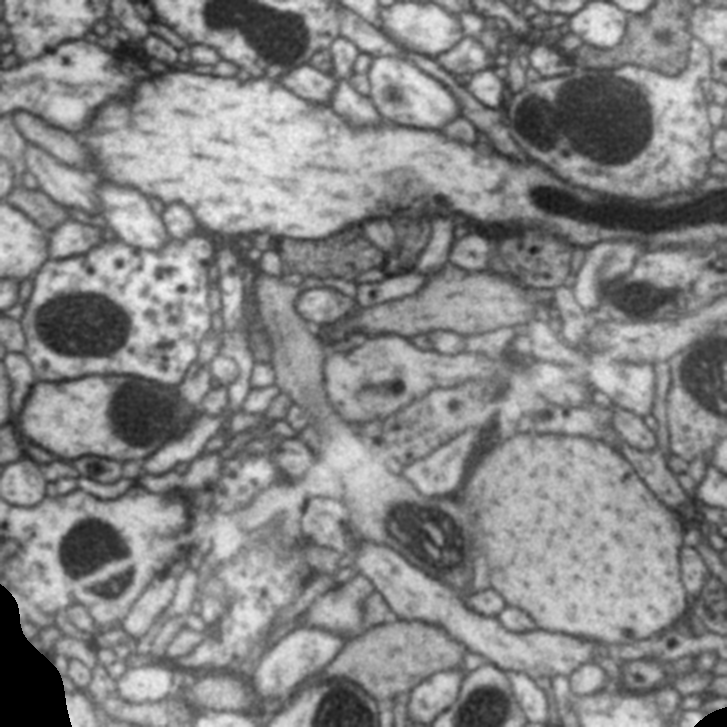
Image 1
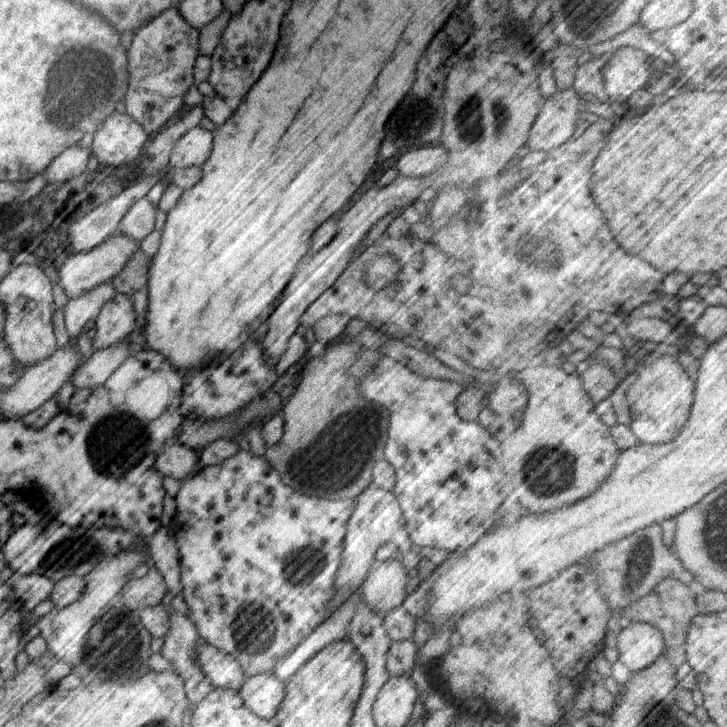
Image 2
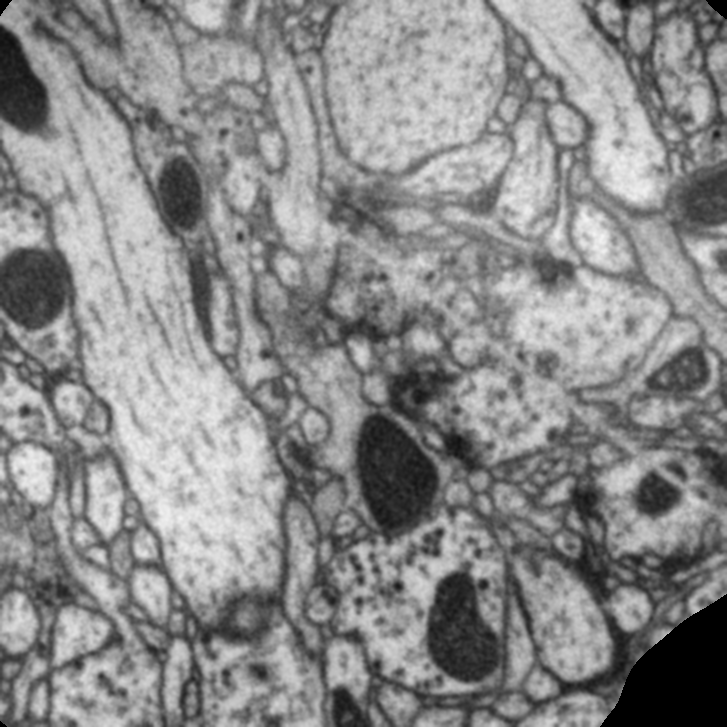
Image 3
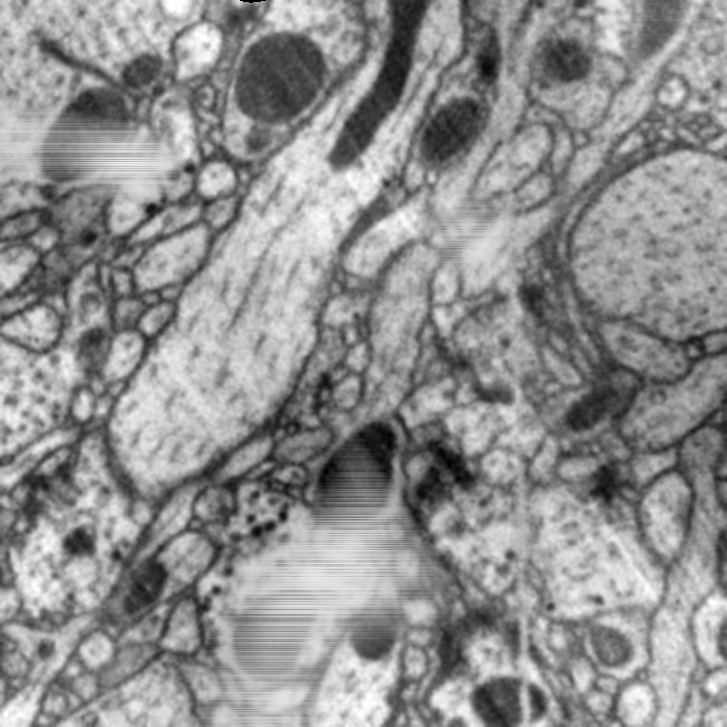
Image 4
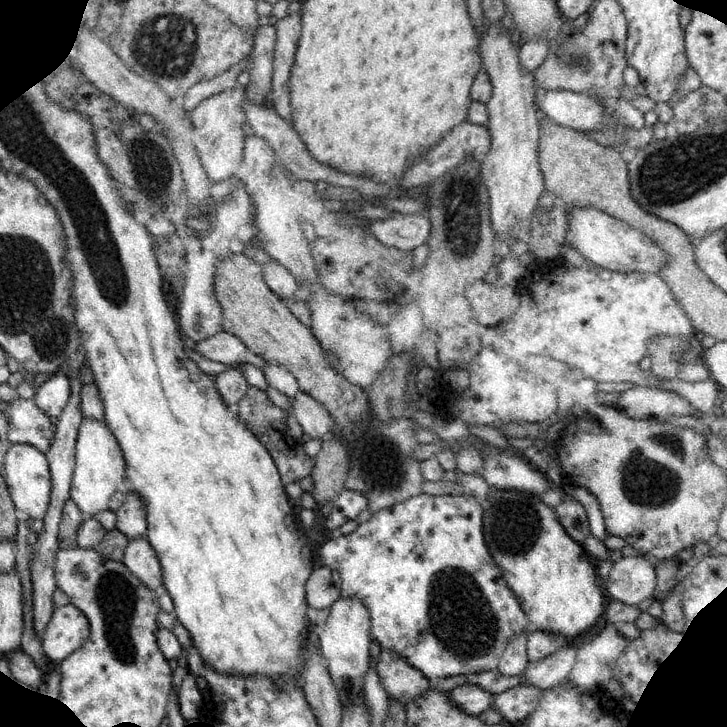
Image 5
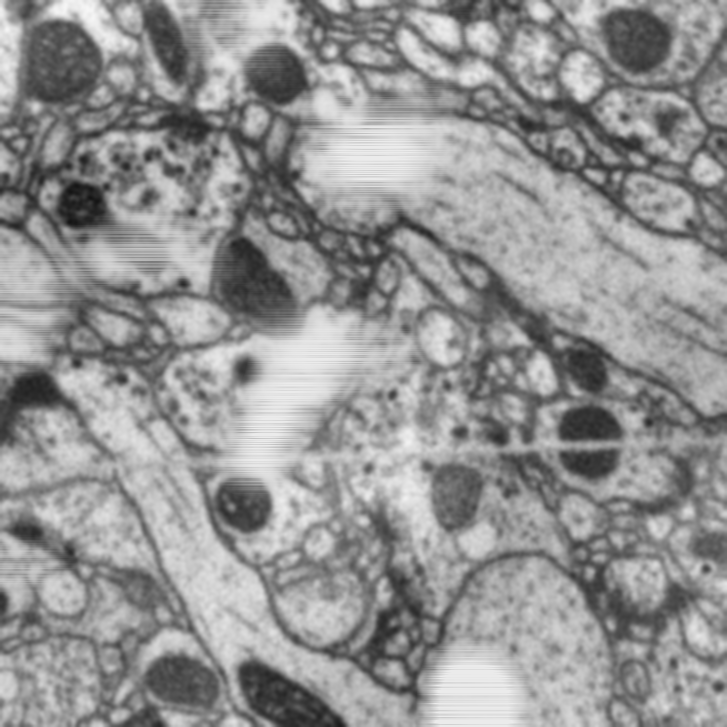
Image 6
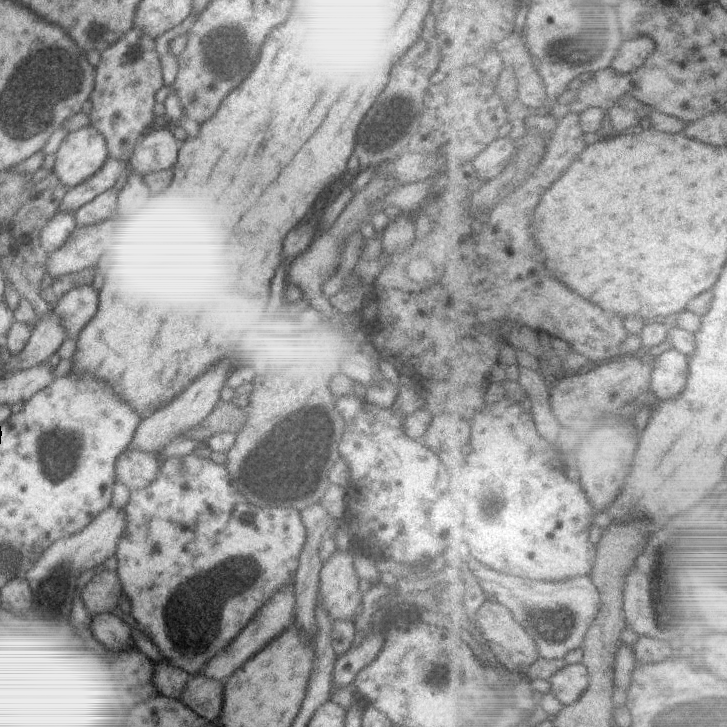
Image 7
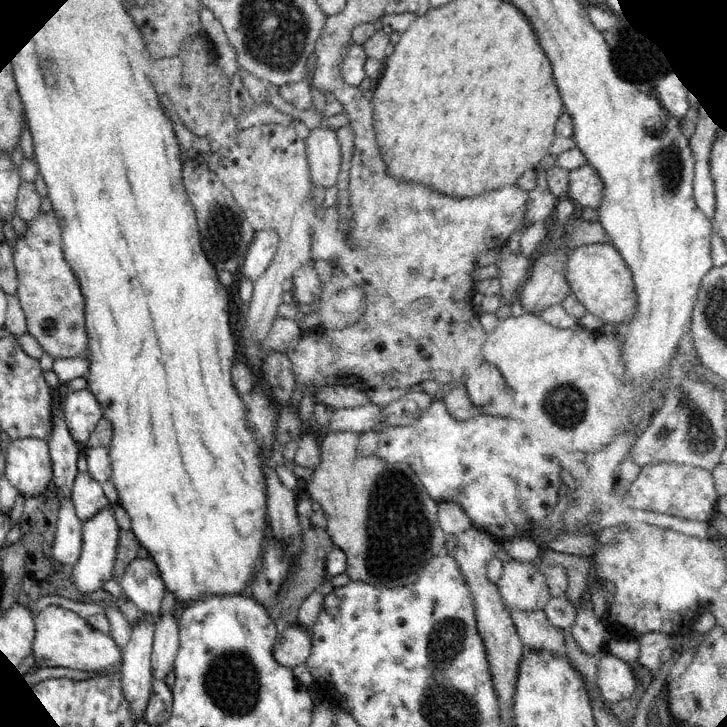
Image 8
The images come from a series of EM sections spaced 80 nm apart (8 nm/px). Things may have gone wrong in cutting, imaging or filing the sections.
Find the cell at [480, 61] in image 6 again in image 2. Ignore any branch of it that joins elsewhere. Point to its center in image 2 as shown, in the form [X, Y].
[79, 311]

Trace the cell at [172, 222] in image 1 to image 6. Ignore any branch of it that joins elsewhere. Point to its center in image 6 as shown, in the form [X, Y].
[255, 118]

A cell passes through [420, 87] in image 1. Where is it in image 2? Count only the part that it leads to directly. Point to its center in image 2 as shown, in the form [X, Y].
[81, 271]

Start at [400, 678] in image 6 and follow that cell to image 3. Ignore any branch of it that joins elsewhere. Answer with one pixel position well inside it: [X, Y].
[570, 127]

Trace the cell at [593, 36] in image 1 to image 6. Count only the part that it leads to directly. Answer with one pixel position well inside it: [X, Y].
[705, 172]

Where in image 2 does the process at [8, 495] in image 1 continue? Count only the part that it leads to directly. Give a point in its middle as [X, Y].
[392, 708]

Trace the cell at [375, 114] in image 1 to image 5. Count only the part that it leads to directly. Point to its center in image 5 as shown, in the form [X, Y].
[130, 518]

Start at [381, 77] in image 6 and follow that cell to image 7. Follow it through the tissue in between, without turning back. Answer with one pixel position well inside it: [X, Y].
[21, 386]

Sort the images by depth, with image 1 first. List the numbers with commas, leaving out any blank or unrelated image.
1, 5, 4, 3, 7, 8, 2, 6

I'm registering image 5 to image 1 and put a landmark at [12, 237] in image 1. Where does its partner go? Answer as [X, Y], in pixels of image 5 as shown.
[431, 716]

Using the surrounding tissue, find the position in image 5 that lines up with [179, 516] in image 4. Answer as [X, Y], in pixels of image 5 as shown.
[306, 625]

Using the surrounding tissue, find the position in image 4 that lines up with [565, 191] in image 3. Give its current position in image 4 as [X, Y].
[684, 440]

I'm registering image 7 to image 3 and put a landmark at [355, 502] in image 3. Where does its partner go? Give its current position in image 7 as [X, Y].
[247, 439]

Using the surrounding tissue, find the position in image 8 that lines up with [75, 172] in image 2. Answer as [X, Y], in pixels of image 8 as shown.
[14, 510]

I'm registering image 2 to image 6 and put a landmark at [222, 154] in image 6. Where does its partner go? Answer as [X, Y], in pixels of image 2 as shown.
[203, 492]

